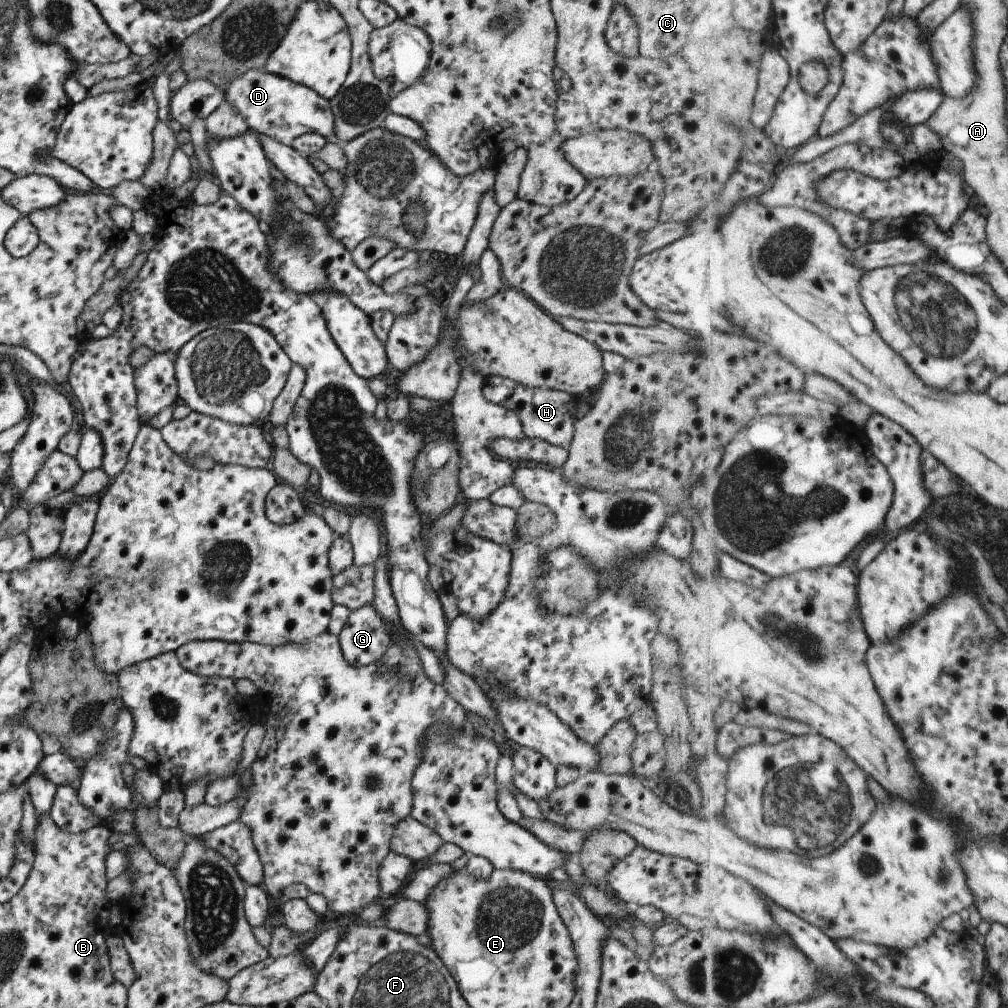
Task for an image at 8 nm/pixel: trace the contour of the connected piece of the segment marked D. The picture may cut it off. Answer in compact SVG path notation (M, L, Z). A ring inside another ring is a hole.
M250 69L244 74L234 77L234 80L228 84L224 96L225 100L228 100L238 110L238 114L244 118L244 122L249 128L252 131L257 131L260 136L272 137L274 140L284 140L284 138L294 140L303 134L312 133L320 134L320 136L324 136L328 140L335 141L334 112L332 112L330 102L307 86L293 83L287 78L266 74L261 70Z

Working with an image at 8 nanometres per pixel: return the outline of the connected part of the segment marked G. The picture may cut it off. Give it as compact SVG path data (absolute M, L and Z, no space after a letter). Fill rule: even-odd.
M371 604L351 611L338 638L346 662L357 667L380 660L395 641L391 629Z

